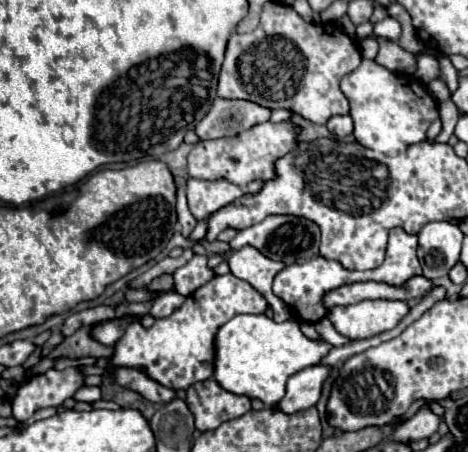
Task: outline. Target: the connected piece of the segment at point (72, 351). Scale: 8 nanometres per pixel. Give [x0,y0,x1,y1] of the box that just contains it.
[52,327,112,361]

